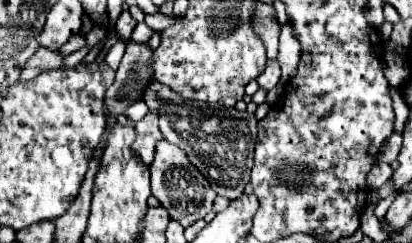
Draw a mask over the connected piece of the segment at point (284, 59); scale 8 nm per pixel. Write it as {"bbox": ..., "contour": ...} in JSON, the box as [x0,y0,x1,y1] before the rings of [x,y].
{"bbox":[278,21,302,83],"contour":[[[286,21],[286,25],[282,25],[280,53],[278,53],[278,61],[282,67],[282,83],[290,81],[296,75],[300,55],[302,55],[302,47],[294,35],[294,25],[292,25],[292,21]]]}

